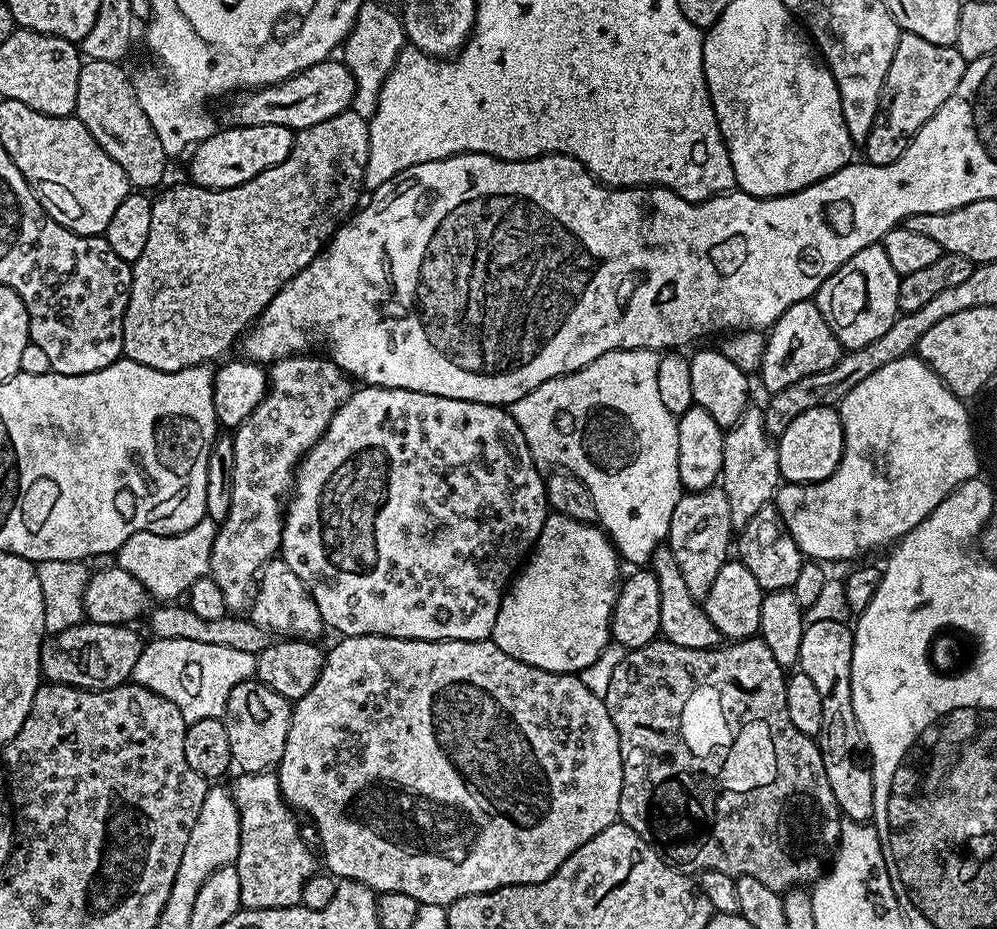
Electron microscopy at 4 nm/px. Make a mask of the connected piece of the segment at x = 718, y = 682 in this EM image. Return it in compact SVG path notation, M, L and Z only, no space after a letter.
M663 638L650 641L646 646L625 651L622 662L614 666L610 686L602 697L618 730L618 742L622 754L622 794L620 795L619 819L638 838L642 838L650 847L655 848L665 860L684 870L696 868L700 872L721 872L733 878L749 876L758 878L758 882L770 886L770 890L781 894L793 889L815 885L824 875L840 843L840 825L842 813L830 790L830 778L826 778L826 766L822 762L819 743L813 737L802 734L790 722L786 710L786 672L770 654L770 646L759 638L749 638L735 642L724 642L715 648L690 650L678 646Z

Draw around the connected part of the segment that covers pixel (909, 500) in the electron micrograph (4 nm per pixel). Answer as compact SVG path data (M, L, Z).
M915 354L898 358L882 366L882 370L874 370L870 378L858 382L858 386L854 386L854 390L850 390L850 394L846 394L846 398L842 398L838 405L840 421L844 427L844 453L834 474L830 474L824 480L819 480L817 484L781 483L774 497L774 506L780 511L780 520L794 538L796 545L800 547L801 553L816 562L852 560L855 556L870 551L871 548L880 548L888 543L891 545L910 530L917 528L935 510L938 502L942 502L942 498L950 495L962 482L977 479L981 475L980 456L976 453L975 442L972 441L972 420L968 417L968 407L969 405L959 396L954 395L946 386L946 382L942 382L942 378L938 378L938 374L934 374L934 370L930 370L930 366L922 363L920 357Z

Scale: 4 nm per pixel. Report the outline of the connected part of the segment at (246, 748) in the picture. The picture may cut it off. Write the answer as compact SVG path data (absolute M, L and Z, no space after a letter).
M253 678L234 686L230 690L230 698L226 702L226 710L223 714L226 734L230 734L230 754L232 763L241 773L267 772L275 769L282 758L282 750L286 750L286 734L292 725L293 705L282 694L270 690L270 686L261 684Z

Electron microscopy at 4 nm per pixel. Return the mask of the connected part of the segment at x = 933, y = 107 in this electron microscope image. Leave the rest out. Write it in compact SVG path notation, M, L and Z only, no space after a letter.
M904 32L884 79L884 92L880 96L882 118L870 126L870 134L862 141L863 159L874 166L890 166L890 162L898 162L918 130L934 118L938 106L958 90L965 67L962 54L954 46L938 46L926 42L926 38L918 38L918 34Z

